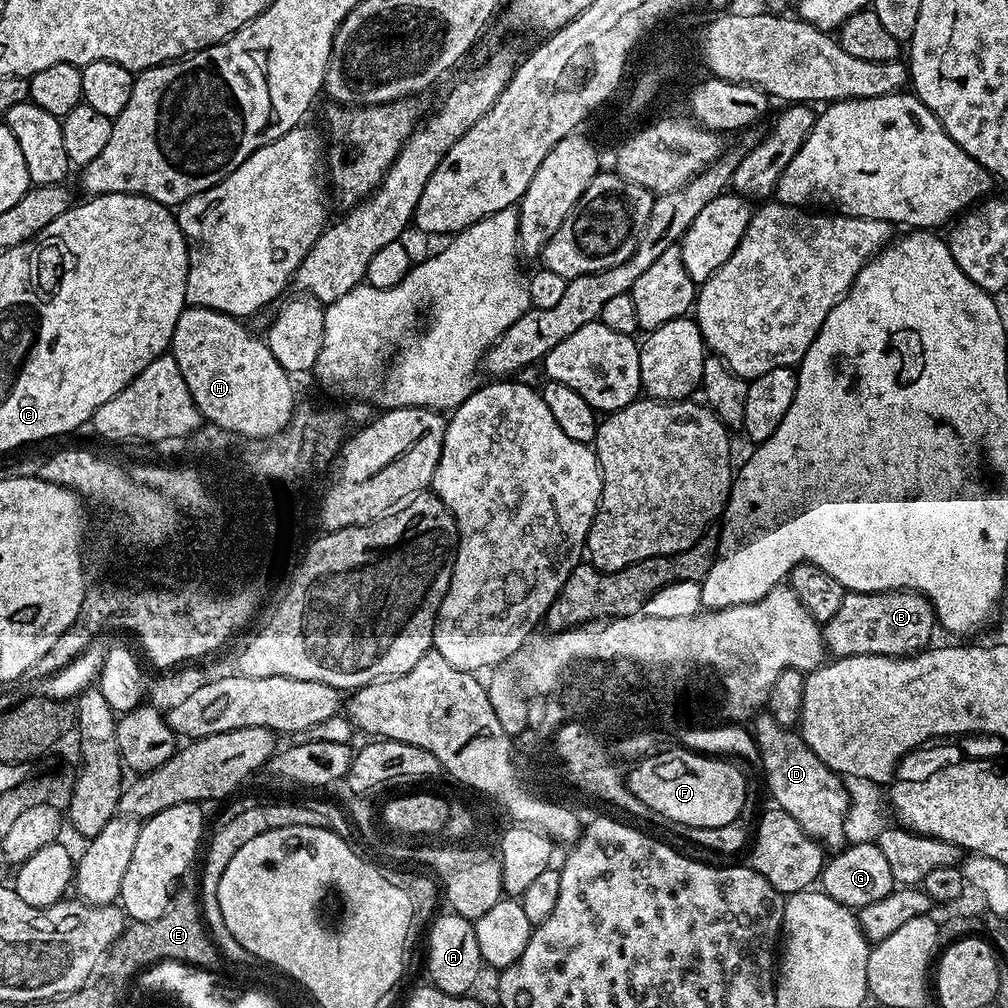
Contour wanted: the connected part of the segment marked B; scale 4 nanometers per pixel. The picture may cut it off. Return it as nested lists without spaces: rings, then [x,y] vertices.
[[[845,591],[838,612],[822,624],[825,649],[836,658],[841,656],[914,656],[933,643],[932,631],[937,631],[937,628],[936,611],[932,603],[921,592],[906,591]]]

